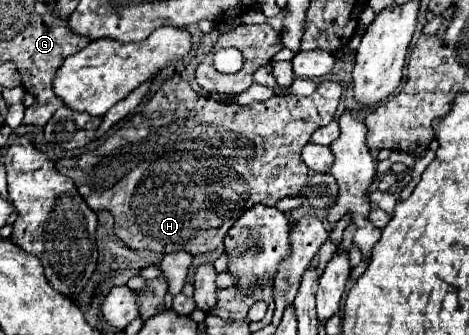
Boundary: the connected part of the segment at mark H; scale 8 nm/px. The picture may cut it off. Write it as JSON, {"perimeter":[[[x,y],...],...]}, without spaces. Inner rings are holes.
{"perimeter":[[[179,74],[174,75],[166,84],[162,84],[162,88],[158,90],[158,94],[144,106],[142,114],[134,114],[132,118],[124,120],[120,124],[120,128],[104,142],[100,144],[96,150],[84,152],[74,166],[70,168],[70,158],[68,160],[60,160],[56,162],[56,170],[68,178],[74,180],[80,196],[84,198],[84,202],[94,210],[110,210],[114,216],[114,234],[132,250],[152,250],[152,252],[160,252],[160,254],[168,254],[168,252],[178,252],[178,250],[186,250],[190,254],[202,254],[202,252],[210,252],[216,250],[222,242],[224,236],[228,232],[228,228],[232,226],[232,222],[236,222],[236,218],[240,218],[240,214],[244,214],[244,210],[252,208],[254,204],[264,204],[264,206],[274,206],[278,200],[286,198],[286,196],[298,196],[302,192],[302,188],[308,182],[308,166],[304,166],[300,152],[302,148],[308,144],[312,132],[320,126],[326,126],[328,122],[334,120],[338,102],[342,96],[342,88],[338,82],[322,82],[318,84],[316,92],[308,98],[300,98],[294,94],[284,94],[284,96],[272,96],[266,102],[252,102],[248,106],[240,106],[240,104],[228,104],[228,102],[216,102],[212,98],[202,98],[191,88],[190,84],[182,79]]]}

